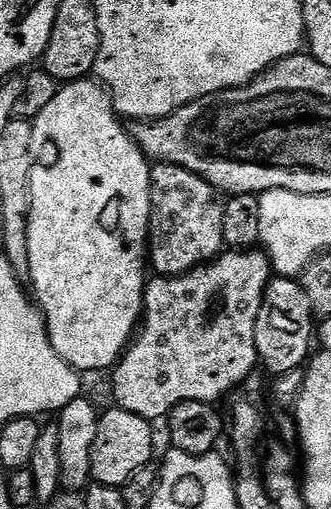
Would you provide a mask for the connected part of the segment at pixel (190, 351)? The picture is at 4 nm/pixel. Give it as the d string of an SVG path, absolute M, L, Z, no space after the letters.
M225 250L216 260L193 268L182 276L150 279L145 286L141 337L139 332L111 372L116 407L157 422L160 416L161 419L168 417L179 402L194 400L213 404L228 392L235 391L252 374L253 367L256 369L259 364L255 322L259 318L259 306L263 306L263 294L270 279L269 257L261 250Z

